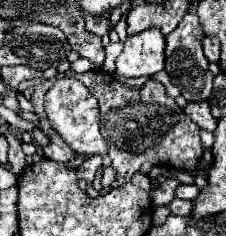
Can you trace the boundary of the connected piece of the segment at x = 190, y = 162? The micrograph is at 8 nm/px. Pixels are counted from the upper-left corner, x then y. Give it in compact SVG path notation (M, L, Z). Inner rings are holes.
M95 70L85 74L67 72L69 76L81 80L91 94L99 100L101 108L101 134L109 146L111 166L117 170L117 180L111 188L117 188L131 180L131 176L149 162L153 166L175 166L193 170L197 168L197 158L201 156L199 126L183 114L171 96L165 94L163 84L147 80L141 88L127 88L115 80L113 74Z

